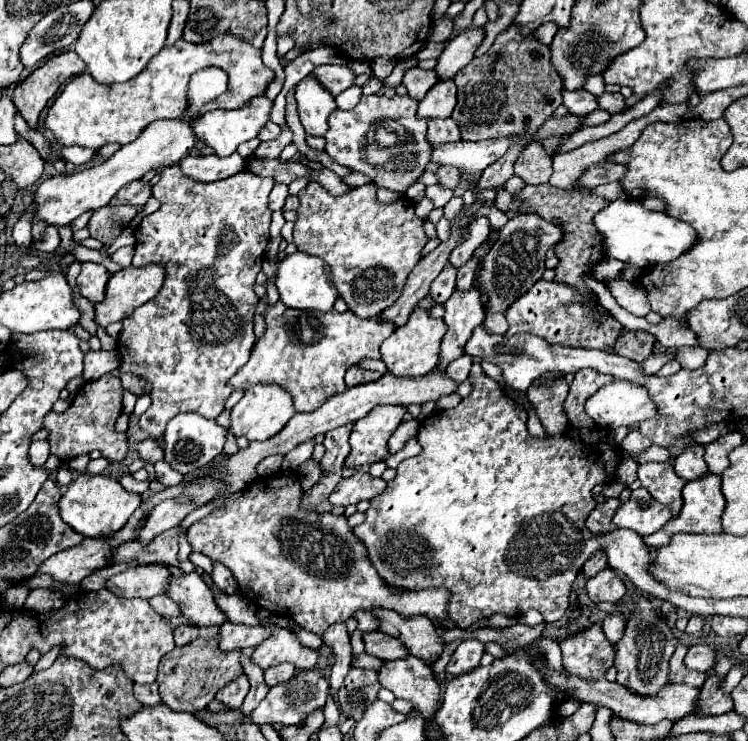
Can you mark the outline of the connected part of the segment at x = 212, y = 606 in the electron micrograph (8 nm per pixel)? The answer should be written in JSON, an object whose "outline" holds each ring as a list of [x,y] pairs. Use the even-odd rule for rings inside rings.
{"outline":[[[195,571],[181,577],[171,575],[167,597],[171,597],[179,605],[183,617],[197,627],[219,627],[223,621],[227,621],[227,617],[215,603],[213,591]]]}

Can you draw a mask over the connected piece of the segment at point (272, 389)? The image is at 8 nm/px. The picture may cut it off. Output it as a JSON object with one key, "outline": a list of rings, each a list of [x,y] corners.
{"outline":[[[253,385],[231,411],[231,431],[235,433],[235,437],[243,435],[249,441],[265,441],[267,437],[279,433],[287,425],[289,417],[293,417],[293,413],[293,399],[285,389],[281,389],[279,385]]]}

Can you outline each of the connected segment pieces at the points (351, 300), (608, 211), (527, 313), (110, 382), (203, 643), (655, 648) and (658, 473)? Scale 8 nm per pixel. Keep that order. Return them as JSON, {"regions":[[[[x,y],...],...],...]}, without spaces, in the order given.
{"regions":[[[[311,181],[303,191],[299,191],[299,201],[293,243],[297,245],[297,251],[321,257],[333,269],[333,281],[337,283],[337,291],[345,299],[349,311],[361,319],[369,319],[393,305],[403,293],[407,275],[419,263],[423,245],[429,241],[423,231],[423,219],[419,219],[413,211],[413,201],[401,197],[389,205],[381,205],[377,201],[375,183],[361,185],[341,197],[335,197],[317,181]]],[[[627,195],[611,201],[609,207],[597,213],[595,223],[599,233],[605,237],[605,251],[609,253],[609,257],[639,267],[675,261],[697,243],[697,233],[689,229],[687,223],[667,213],[649,211],[639,203],[639,199]]],[[[539,279],[521,299],[517,299],[517,303],[513,303],[505,315],[509,321],[507,335],[533,333],[549,343],[561,343],[569,347],[587,347],[587,349],[595,347],[609,351],[621,329],[621,323],[615,321],[613,317],[601,315],[599,321],[593,321],[591,305],[587,303],[585,295],[569,289],[567,285],[543,279]]],[[[107,373],[95,381],[89,381],[81,387],[81,391],[73,397],[71,407],[57,415],[57,413],[49,413],[43,421],[43,427],[49,431],[49,445],[51,445],[51,453],[57,455],[59,459],[67,461],[79,455],[87,455],[93,449],[99,449],[101,455],[111,461],[111,463],[119,463],[127,457],[129,453],[129,443],[127,443],[127,433],[117,433],[115,431],[115,421],[123,411],[123,387],[121,387],[121,379],[113,373]]],[[[219,635],[211,639],[199,637],[197,641],[191,641],[185,647],[175,647],[159,663],[157,683],[163,703],[173,711],[185,711],[193,715],[207,709],[207,705],[215,699],[215,693],[243,673],[239,657],[241,651],[223,653],[219,649]]],[[[635,595],[633,597],[633,615],[627,623],[623,639],[617,643],[617,657],[615,657],[615,667],[617,667],[617,683],[631,689],[637,695],[653,697],[657,695],[663,687],[667,687],[669,681],[669,659],[677,647],[677,639],[673,637],[671,629],[665,625],[665,621],[653,611],[653,605],[647,597]]],[[[665,461],[665,463],[639,463],[637,475],[639,475],[641,485],[653,495],[653,499],[667,505],[673,515],[681,511],[681,505],[683,505],[681,489],[683,489],[685,481],[681,481],[673,473],[673,465],[669,461]]]]}

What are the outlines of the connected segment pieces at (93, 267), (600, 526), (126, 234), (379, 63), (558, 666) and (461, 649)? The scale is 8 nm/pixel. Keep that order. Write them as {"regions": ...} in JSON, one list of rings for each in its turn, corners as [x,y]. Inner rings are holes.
{"regions":[[[[83,263],[81,273],[77,277],[77,287],[79,293],[89,299],[93,305],[101,303],[105,297],[105,289],[107,289],[107,281],[109,281],[111,273],[97,263]]],[[[607,499],[605,503],[597,505],[591,511],[591,515],[587,517],[587,529],[591,533],[611,533],[611,531],[615,531],[617,527],[611,523],[611,519],[613,519],[619,505],[621,505],[619,499]]],[[[127,227],[127,229],[123,229],[123,233],[107,247],[107,255],[113,255],[119,247],[123,247],[123,245],[133,245],[135,243],[135,235],[133,235],[133,229],[131,227]]],[[[377,57],[377,59],[371,63],[371,69],[375,71],[375,77],[377,77],[377,79],[389,77],[391,71],[393,71],[393,67],[395,67],[395,61],[389,59],[389,57]]],[[[539,637],[535,643],[545,651],[549,665],[551,665],[555,671],[563,671],[563,663],[561,663],[561,649],[559,649],[559,645],[557,645],[555,641],[547,639],[547,637]]],[[[477,639],[463,641],[453,653],[453,657],[447,665],[447,673],[463,675],[463,673],[473,671],[475,667],[479,667],[479,661],[481,661],[483,653],[485,653],[485,643],[481,643]]]]}

